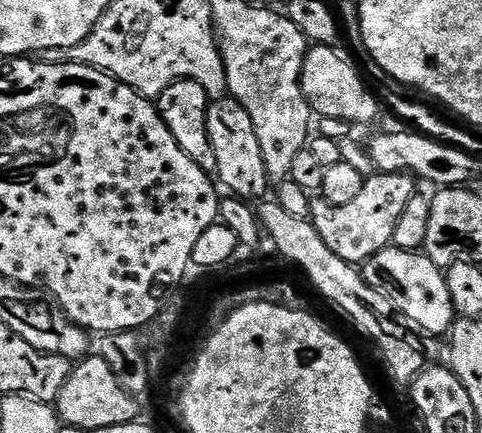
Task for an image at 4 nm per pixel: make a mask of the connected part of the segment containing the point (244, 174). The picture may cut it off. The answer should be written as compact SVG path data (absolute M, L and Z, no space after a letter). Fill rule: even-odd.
M223 95L211 100L208 107L208 139L212 139L212 151L216 151L216 177L221 188L247 203L261 202L269 194L266 193L269 189L271 192L272 182L264 167L264 155L260 155L256 127L252 127L248 111L244 111L244 107L240 107L240 103L233 97Z

